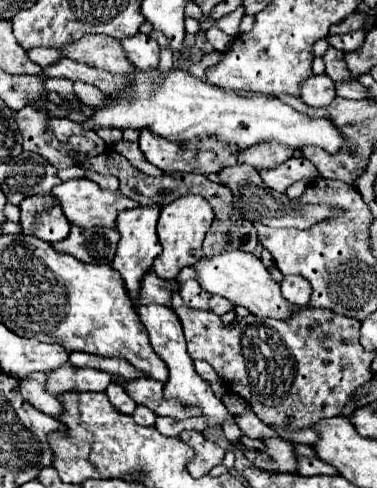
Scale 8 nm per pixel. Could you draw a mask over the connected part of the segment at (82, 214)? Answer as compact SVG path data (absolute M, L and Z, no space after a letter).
M88 178L66 180L60 186L52 188L52 194L62 204L64 214L68 216L68 222L70 224L76 224L80 228L94 228L94 226L114 228L116 226L116 218L118 218L118 214L122 210L130 210L130 208L136 208L138 206L134 200L126 198L120 190L104 190L104 188L96 186L96 182L92 182Z

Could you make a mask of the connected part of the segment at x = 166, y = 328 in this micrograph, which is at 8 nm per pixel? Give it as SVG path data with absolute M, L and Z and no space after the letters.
M148 304L148 306L140 306L138 308L138 316L140 316L142 324L148 330L152 348L166 362L166 366L170 370L170 378L168 378L168 382L164 386L164 396L166 398L180 398L186 406L200 406L202 412L204 412L202 420L206 420L206 424L208 424L208 428L204 432L214 430L212 426L220 426L220 422L224 422L224 420L232 420L232 414L228 414L228 410L222 404L222 400L214 396L210 384L196 374L194 360L188 356L186 340L184 340L184 334L182 334L182 326L180 326L180 320L174 314L174 310L158 306L158 304Z

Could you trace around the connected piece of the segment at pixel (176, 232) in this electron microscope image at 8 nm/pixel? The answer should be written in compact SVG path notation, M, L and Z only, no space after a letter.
M188 194L168 204L158 218L156 234L162 244L162 254L154 262L154 274L162 280L174 280L182 268L198 262L202 258L202 240L210 230L212 220L214 220L214 214L208 202L204 202L204 198L196 198L194 194Z

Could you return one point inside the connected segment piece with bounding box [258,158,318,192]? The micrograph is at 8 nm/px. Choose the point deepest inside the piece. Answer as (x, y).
(279, 178)

